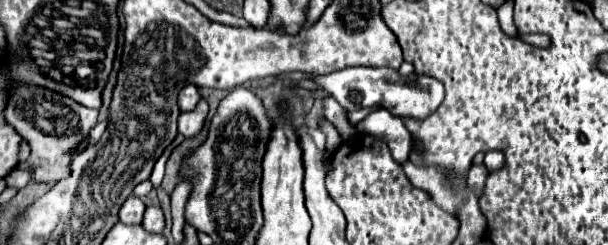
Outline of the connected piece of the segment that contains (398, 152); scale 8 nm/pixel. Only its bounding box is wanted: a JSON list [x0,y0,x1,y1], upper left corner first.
[359,110,419,162]

